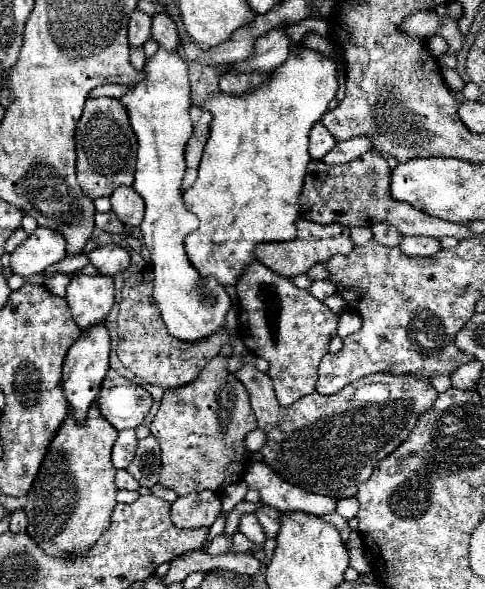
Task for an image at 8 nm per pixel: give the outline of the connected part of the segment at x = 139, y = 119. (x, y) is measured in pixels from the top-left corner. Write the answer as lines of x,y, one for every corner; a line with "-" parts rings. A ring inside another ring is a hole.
158,47
158,51
144,63
144,79
128,85
120,103
126,107
138,139
134,189
146,201
146,215
140,231
144,247
152,257
154,299
170,335
182,341
198,341
226,323
230,297
220,283
202,281
202,275
192,267
184,251
184,237
198,227
198,217
186,211
180,193
186,169
184,147
192,135
192,121
188,115
192,101
186,61
178,51
164,51
164,47

